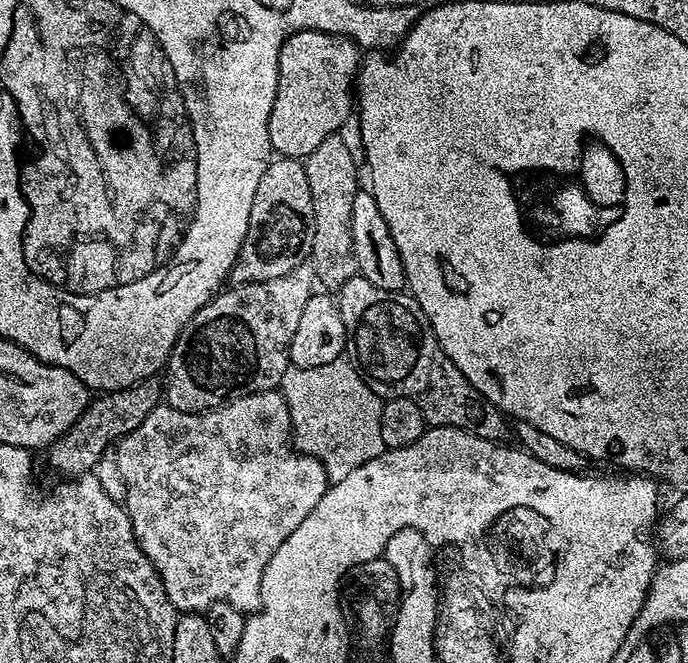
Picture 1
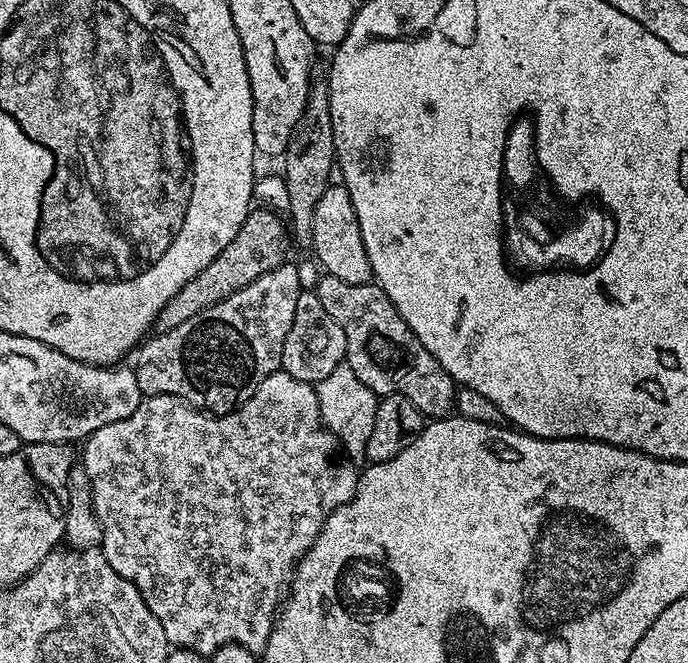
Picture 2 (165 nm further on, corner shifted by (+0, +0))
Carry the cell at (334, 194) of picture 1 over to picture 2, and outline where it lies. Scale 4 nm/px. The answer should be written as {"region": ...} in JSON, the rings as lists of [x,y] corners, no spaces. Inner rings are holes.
{"region":[[[324,82],[313,83],[312,89],[308,92],[308,101],[302,110],[302,118],[298,118],[298,126],[292,131],[292,137],[288,143],[282,157],[284,169],[282,175],[286,182],[286,191],[290,194],[290,206],[288,207],[286,216],[290,221],[290,232],[305,250],[312,247],[312,231],[314,230],[314,206],[318,202],[318,198],[322,198],[322,194],[328,189],[330,177],[328,175],[334,172],[336,164],[336,147],[334,146],[334,126],[330,122],[330,98],[328,97],[328,85]]]}

